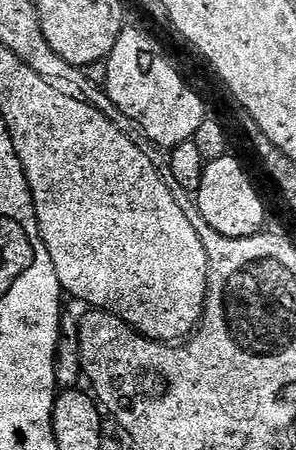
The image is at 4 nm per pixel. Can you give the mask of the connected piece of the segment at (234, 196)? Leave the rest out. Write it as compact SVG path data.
M233 157L217 159L206 164L204 181L196 196L200 213L204 213L204 221L229 239L236 237L252 237L263 230L266 223L266 207L258 196L252 180L246 171Z

